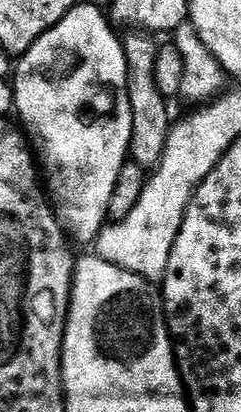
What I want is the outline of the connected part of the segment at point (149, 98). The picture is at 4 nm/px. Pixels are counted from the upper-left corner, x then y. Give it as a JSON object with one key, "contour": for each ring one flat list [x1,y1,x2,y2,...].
{"contour":[[132,32,129,38,123,39,124,55,128,61,128,95,130,96,130,116,132,117,132,135,130,136,130,148,128,153,131,161,138,163,146,172,155,171,159,166,162,156,166,152,166,140,168,133,172,131,174,118,168,115,169,99,162,96,162,92,158,92,158,84,154,84,154,62,158,60,160,46,155,42,155,37,149,36,144,32]]}

